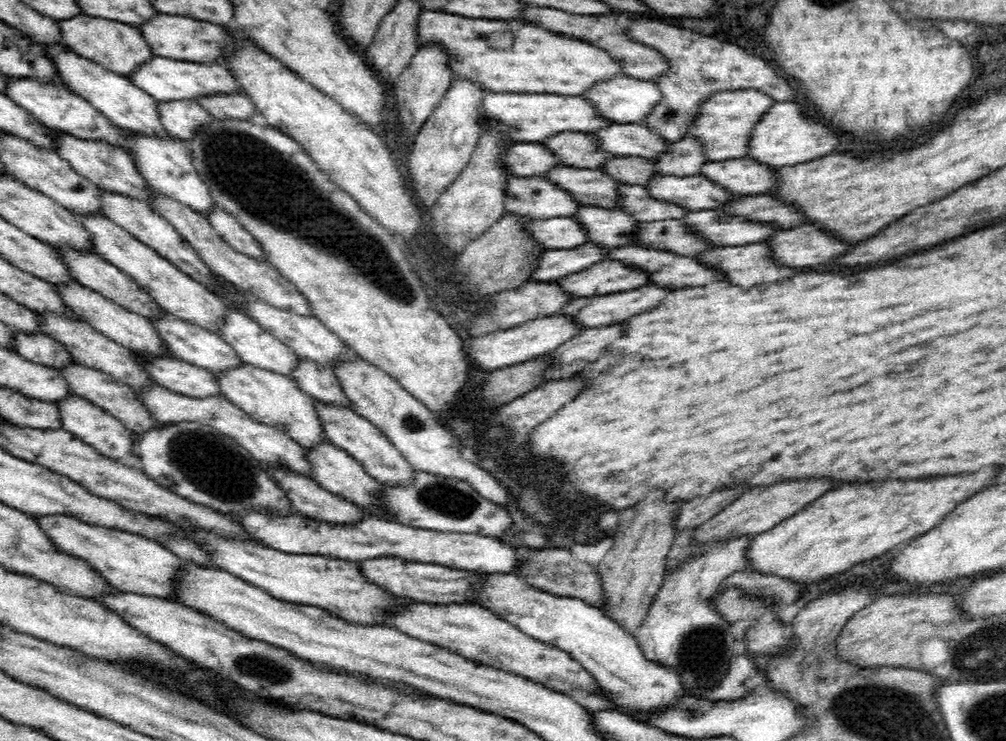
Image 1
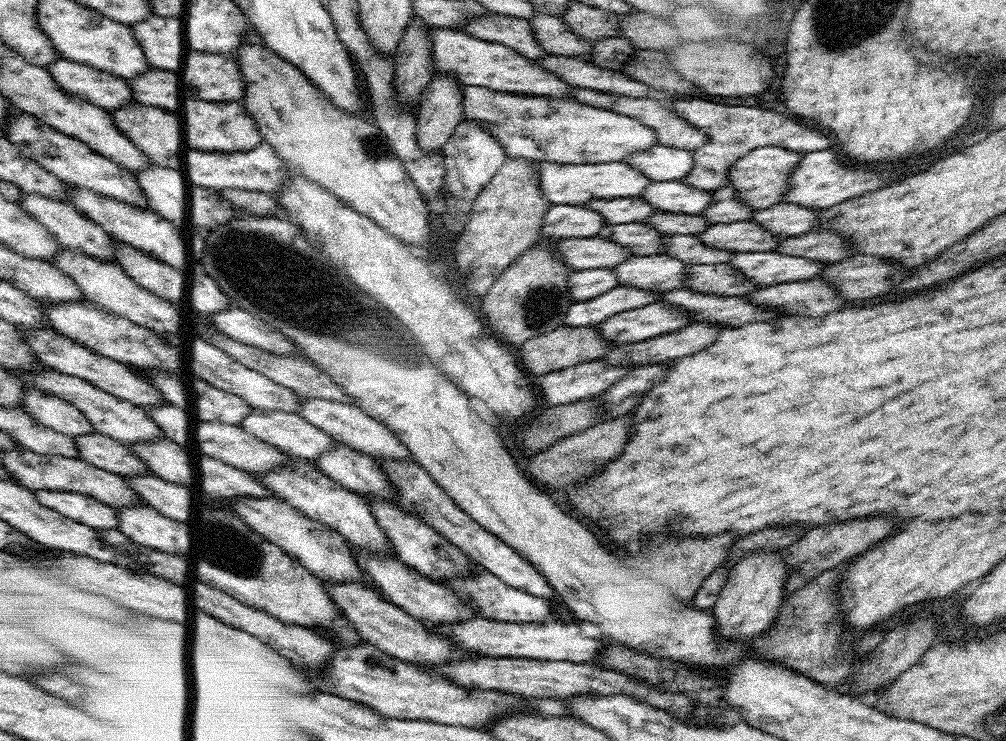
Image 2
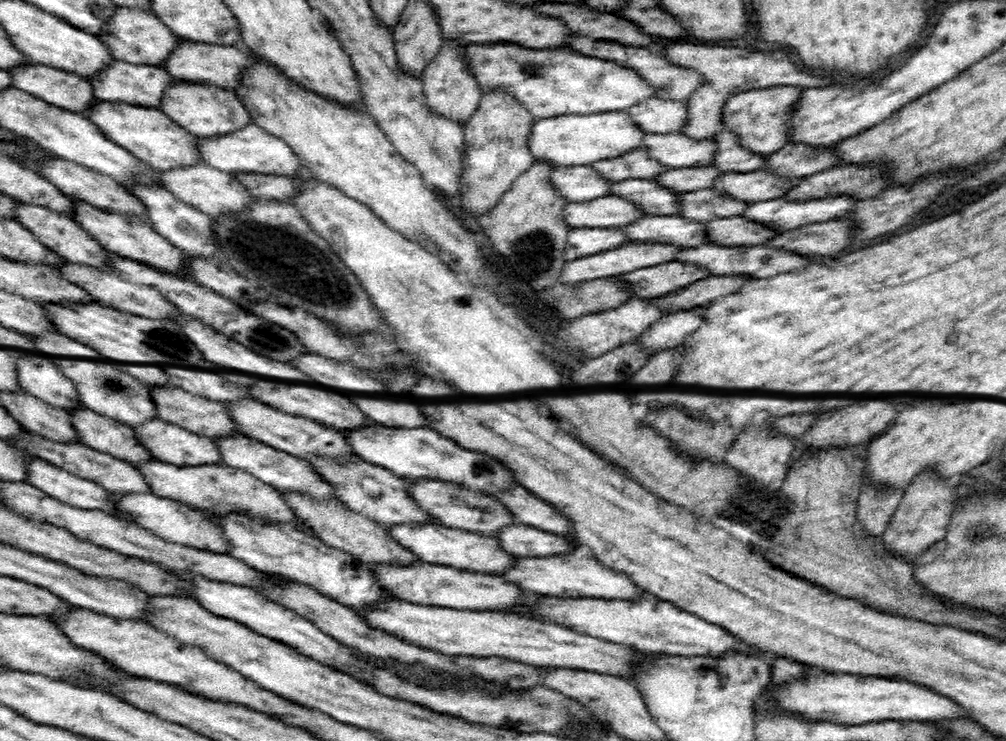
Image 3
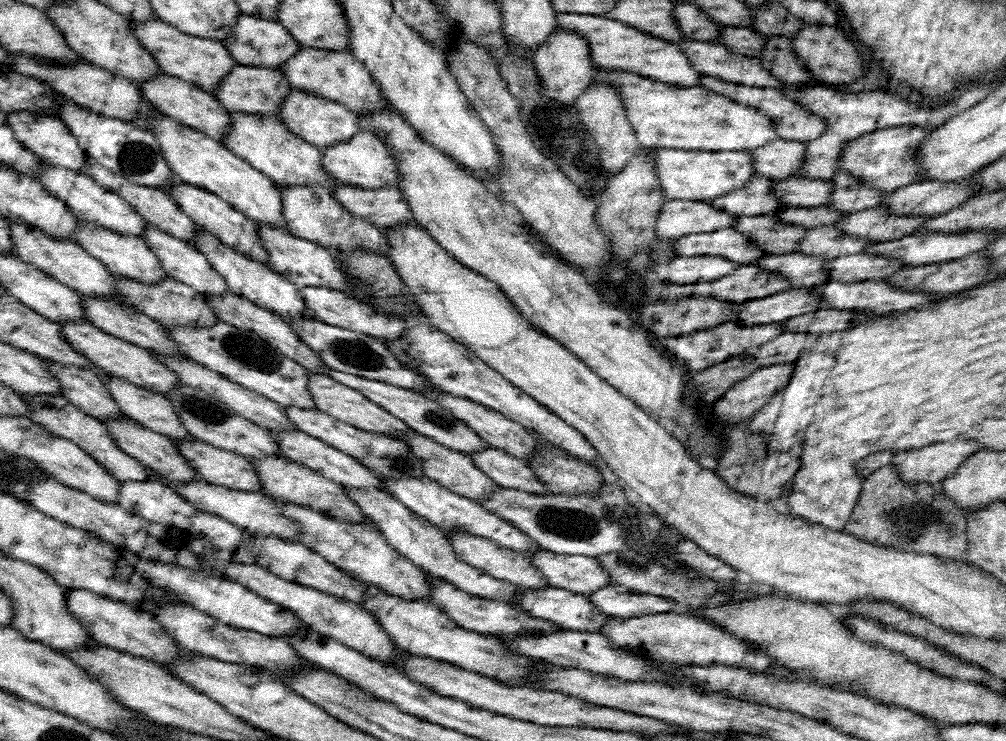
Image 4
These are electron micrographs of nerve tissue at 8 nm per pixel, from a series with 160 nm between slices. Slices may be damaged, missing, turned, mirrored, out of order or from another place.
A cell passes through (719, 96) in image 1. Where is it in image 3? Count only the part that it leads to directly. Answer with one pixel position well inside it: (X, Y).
(760, 119)

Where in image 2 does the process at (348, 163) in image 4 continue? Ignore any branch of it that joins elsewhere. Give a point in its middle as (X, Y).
(260, 170)

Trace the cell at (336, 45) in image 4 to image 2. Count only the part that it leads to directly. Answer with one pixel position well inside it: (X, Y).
(202, 15)

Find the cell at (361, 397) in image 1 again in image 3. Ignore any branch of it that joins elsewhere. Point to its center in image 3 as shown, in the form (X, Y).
(529, 511)

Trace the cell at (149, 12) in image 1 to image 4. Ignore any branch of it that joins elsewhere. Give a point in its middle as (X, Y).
(265, 93)

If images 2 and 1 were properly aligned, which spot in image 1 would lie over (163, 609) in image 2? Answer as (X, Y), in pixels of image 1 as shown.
(118, 530)

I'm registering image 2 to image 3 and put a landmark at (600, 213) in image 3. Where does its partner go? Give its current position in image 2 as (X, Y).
(629, 251)

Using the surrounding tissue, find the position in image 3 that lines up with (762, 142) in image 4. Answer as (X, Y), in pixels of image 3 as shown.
(676, 104)

